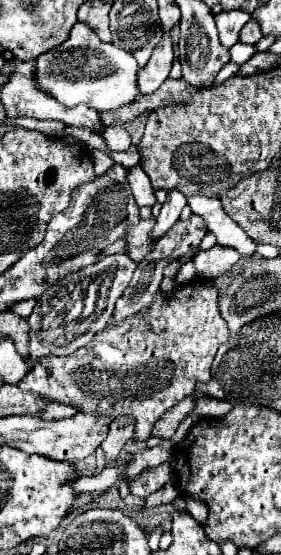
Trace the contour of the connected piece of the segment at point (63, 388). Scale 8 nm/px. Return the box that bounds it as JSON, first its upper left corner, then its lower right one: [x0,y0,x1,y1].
[17,276,229,442]

